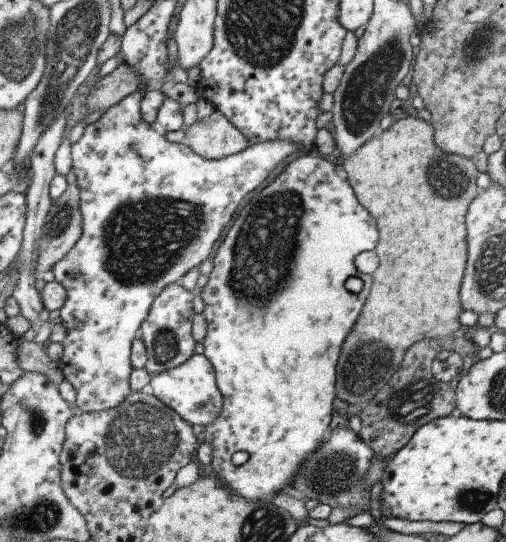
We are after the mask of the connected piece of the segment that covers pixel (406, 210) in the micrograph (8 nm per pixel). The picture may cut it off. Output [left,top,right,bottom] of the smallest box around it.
[337,109,479,405]

